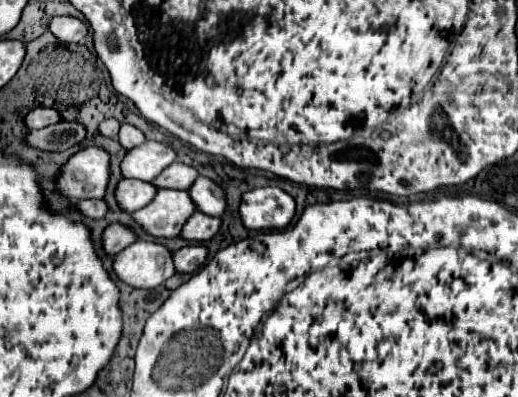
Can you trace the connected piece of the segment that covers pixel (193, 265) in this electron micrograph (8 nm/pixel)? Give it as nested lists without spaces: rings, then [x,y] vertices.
[[[186,245],[174,251],[174,265],[180,273],[192,273],[200,269],[208,259],[208,249],[204,245]]]

